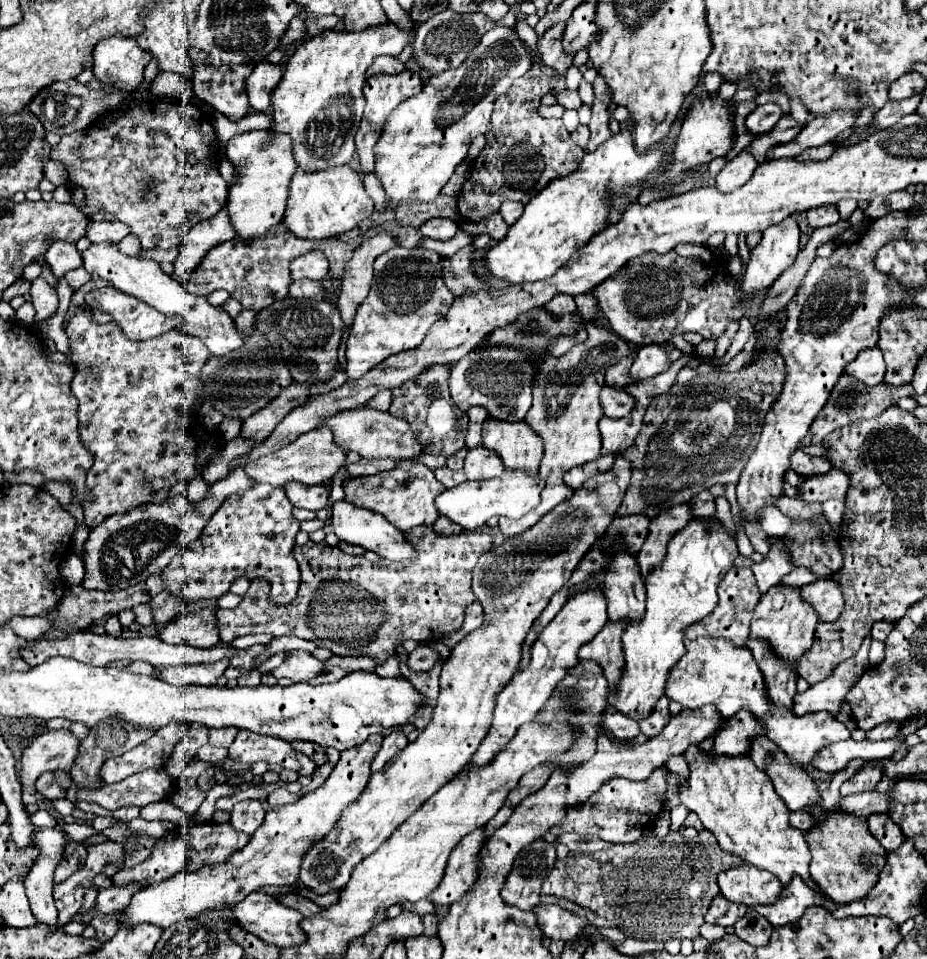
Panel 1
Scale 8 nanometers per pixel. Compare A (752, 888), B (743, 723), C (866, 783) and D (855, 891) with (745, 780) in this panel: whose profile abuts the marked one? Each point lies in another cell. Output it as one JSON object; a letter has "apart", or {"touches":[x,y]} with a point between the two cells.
{"A":{"touches":[766,870]},"B":{"touches":[727,755]},"C":"apart","D":{"touches":[810,861]}}

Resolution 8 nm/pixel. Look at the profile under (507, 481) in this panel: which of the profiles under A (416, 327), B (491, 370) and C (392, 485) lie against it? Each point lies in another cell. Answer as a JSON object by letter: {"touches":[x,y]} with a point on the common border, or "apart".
{"A":"apart","B":"apart","C":{"touches":[434,502]}}

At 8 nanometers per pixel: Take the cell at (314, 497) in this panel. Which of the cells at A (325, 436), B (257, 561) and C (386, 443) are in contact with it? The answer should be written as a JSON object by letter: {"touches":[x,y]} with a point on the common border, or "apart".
{"A":{"touches":[307,484]},"B":{"touches":[288,497]},"C":"apart"}

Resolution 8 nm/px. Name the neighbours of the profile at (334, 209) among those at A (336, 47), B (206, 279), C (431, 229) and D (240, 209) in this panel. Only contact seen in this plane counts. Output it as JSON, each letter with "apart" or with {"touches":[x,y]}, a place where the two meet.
{"A":{"touches":[322,169]},"B":{"touches":[286,229]},"C":"apart","D":{"touches":[287,196]}}

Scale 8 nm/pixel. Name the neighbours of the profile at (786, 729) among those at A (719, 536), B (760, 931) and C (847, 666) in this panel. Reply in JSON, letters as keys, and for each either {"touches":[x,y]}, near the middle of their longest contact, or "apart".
{"A":{"touches":[675,664]},"B":"apart","C":{"touches":[811,712]}}

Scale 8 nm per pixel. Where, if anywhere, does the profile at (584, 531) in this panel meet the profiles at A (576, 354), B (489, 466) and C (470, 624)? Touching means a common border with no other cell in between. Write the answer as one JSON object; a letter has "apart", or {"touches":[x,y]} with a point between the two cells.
{"A":{"touches":[570,497]},"B":"apart","C":{"touches":[483,616]}}

